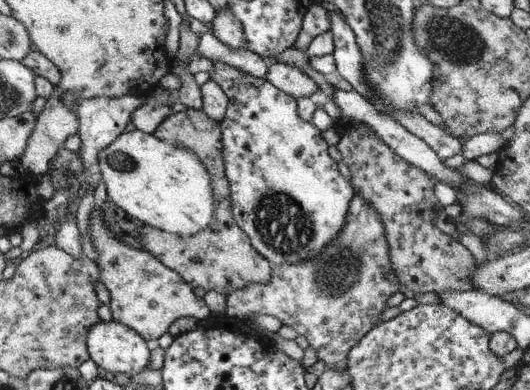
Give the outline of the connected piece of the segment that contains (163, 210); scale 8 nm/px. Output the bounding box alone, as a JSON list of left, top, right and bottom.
[96,129,213,235]

